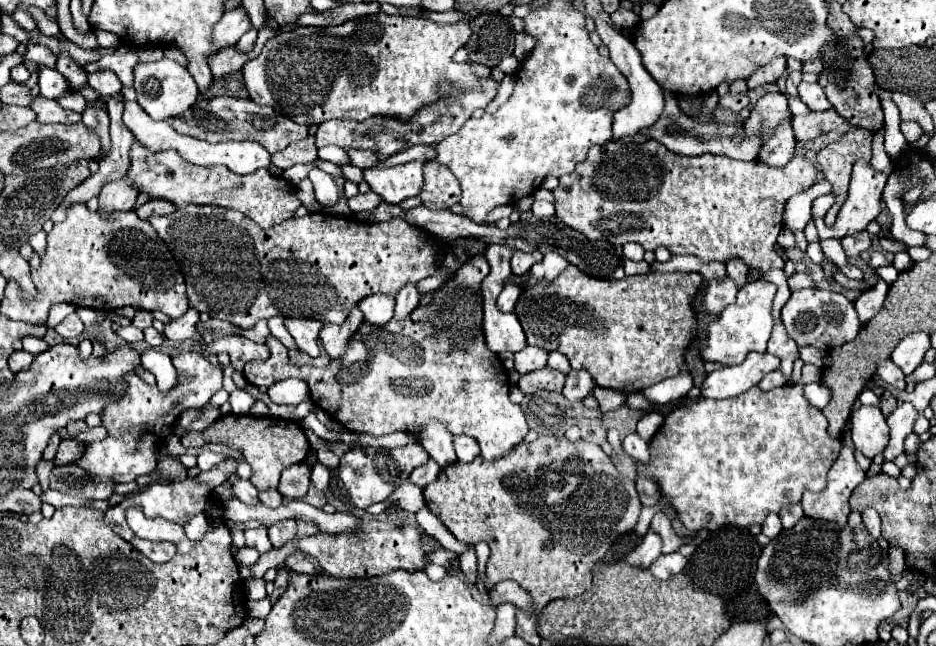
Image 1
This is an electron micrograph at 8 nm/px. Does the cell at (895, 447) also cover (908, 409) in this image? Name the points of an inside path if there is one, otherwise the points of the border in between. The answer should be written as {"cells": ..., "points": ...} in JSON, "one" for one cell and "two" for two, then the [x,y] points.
{"cells":"one","points":[[897,427]]}

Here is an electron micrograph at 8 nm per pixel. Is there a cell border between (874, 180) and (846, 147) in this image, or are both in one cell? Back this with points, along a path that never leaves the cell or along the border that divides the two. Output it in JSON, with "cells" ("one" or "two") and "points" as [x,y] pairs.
{"cells":"two","points":[[824,218],[828,227],[832,227],[836,222],[840,207],[842,207],[846,197],[848,197],[854,163],[858,159],[871,162]]}

